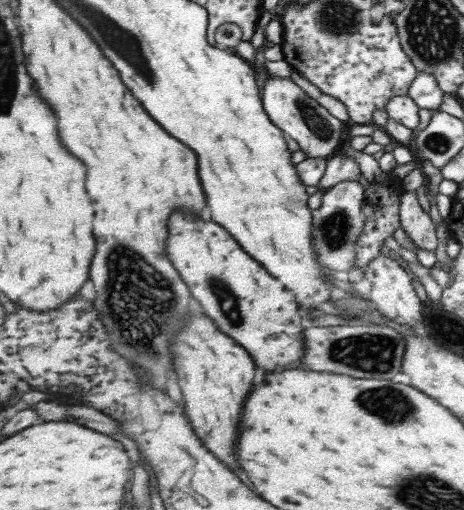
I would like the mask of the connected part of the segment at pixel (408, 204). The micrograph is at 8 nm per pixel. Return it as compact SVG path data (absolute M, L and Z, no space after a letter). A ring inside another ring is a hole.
M403 191L400 205L401 229L414 246L421 250L434 250L437 246L431 218L417 202L415 191Z

